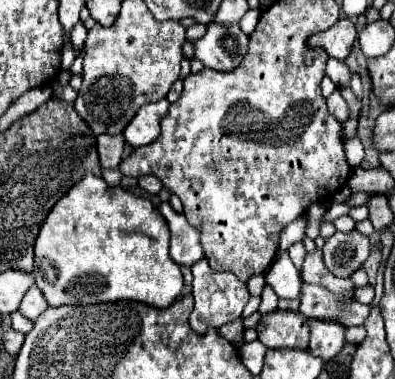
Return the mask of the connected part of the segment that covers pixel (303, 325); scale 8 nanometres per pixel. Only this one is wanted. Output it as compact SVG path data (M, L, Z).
M274 310L264 314L256 324L258 340L266 348L298 348L308 350L308 320L300 312Z

